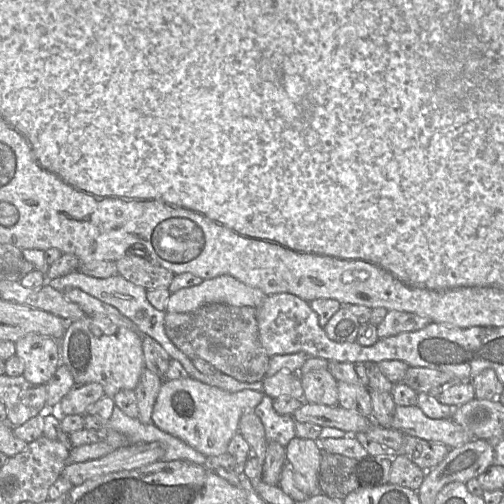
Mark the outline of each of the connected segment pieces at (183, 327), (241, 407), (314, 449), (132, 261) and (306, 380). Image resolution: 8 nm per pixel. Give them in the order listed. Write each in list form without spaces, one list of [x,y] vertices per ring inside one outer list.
[[[212,303],[186,313],[166,313],[165,332],[187,357],[199,358],[241,382],[262,382],[267,376],[269,356],[258,338],[256,308]]]
[[[192,377],[163,380],[152,412],[152,423],[206,457],[226,454],[231,439],[238,433],[239,421],[247,408],[254,409],[263,392],[241,390],[228,392],[204,384]]]
[[[295,437],[285,447],[287,464],[306,479],[310,496],[320,492],[319,470],[323,452],[316,441]]]
[[[139,247],[130,248],[127,254],[115,262],[117,273],[126,280],[136,285],[143,286],[146,290],[168,288],[175,274],[164,267],[153,263],[145,256],[145,251]]]
[[[327,369],[311,371],[298,377],[306,403],[327,406],[338,404],[337,381]]]

